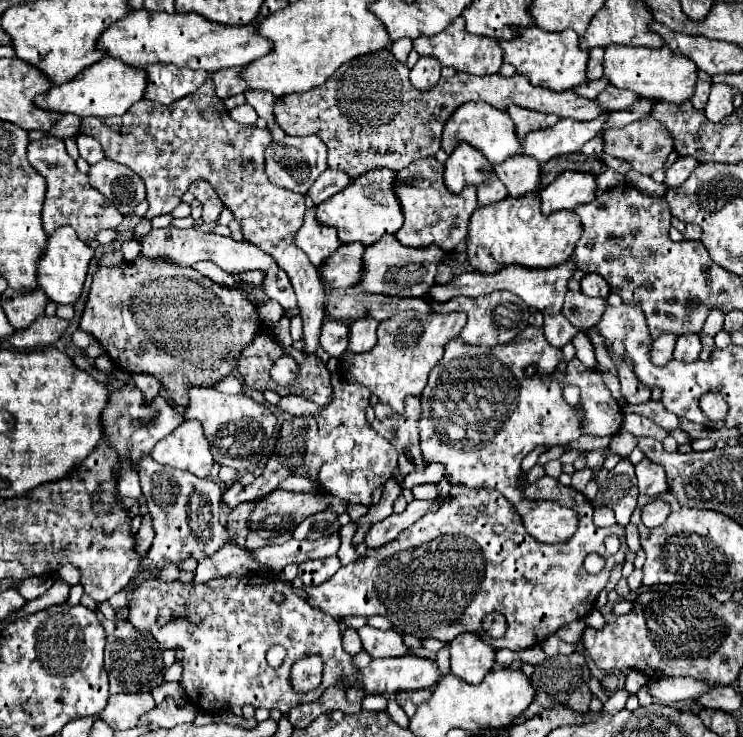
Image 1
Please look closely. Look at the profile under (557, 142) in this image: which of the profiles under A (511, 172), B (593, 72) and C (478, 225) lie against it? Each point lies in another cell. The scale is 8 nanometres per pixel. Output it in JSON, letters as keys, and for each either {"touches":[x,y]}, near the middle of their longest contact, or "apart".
{"A":{"touches":[531,157]},"B":"apart","C":"apart"}

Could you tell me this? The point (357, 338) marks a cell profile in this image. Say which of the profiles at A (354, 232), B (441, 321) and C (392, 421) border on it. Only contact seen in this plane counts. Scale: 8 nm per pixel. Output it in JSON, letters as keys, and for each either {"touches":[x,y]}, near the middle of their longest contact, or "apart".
{"A":"apart","B":{"touches":[372,347]},"C":"apart"}

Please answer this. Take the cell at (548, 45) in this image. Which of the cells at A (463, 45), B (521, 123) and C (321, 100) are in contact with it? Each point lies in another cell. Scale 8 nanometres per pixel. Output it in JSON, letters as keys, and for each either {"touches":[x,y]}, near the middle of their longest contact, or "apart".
{"A":{"touches":[501,50]},"B":"apart","C":{"touches":[542,86]}}

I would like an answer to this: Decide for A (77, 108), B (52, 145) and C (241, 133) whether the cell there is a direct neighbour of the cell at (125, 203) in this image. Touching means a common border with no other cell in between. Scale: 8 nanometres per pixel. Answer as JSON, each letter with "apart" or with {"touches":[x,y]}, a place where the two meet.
{"A":"apart","B":{"touches":[104,196]},"C":{"touches":[130,170]}}

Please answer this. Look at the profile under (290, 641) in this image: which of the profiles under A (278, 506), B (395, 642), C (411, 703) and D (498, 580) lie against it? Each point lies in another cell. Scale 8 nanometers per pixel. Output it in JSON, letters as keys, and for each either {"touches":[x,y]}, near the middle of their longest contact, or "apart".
{"A":"apart","B":{"touches":[390,657]},"C":{"touches":[413,690]},"D":{"touches":[320,610]}}

